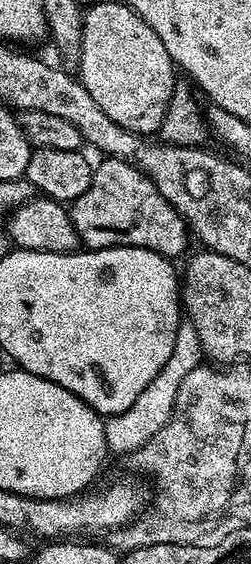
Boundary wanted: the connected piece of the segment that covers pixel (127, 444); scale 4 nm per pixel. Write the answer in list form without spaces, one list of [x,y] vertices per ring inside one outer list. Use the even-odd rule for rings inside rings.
[[[190,321],[180,322],[179,328],[175,331],[175,344],[173,353],[169,353],[169,361],[165,361],[165,366],[149,385],[145,385],[145,393],[125,409],[125,413],[106,416],[103,428],[105,429],[105,441],[107,450],[112,456],[130,456],[131,452],[141,449],[154,435],[161,433],[161,429],[169,421],[173,413],[173,405],[177,401],[177,389],[181,389],[181,381],[193,373],[201,365],[204,358],[203,346],[197,335],[197,329]]]

